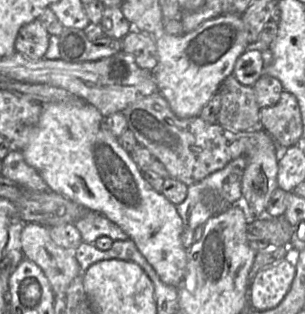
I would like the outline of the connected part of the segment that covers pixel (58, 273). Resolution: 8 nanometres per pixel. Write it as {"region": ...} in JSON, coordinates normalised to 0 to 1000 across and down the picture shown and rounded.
{"region":[[[85,710],[69,739],[79,822],[118,838],[157,889],[177,943],[216,943],[236,892],[266,866],[239,799],[190,783],[167,758],[161,726]]]}

